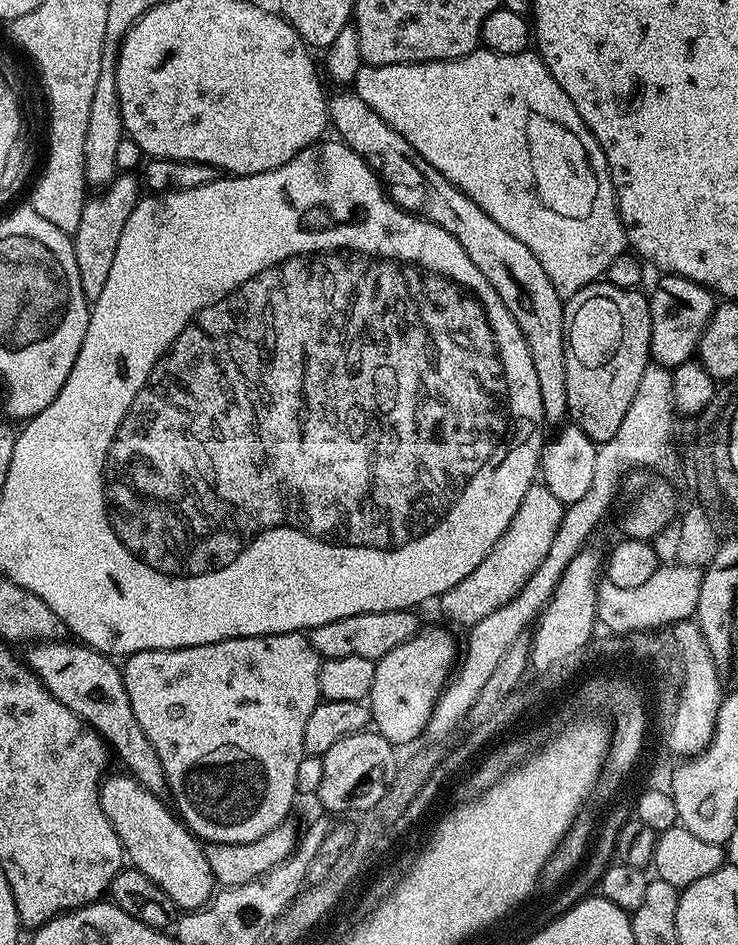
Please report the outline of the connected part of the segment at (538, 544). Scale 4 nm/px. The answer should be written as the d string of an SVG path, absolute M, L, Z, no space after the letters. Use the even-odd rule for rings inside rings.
M533 484L507 527L506 534L498 540L490 554L458 586L439 597L438 605L443 614L454 623L469 628L512 601L549 553L564 517L564 509L564 505L543 484Z

